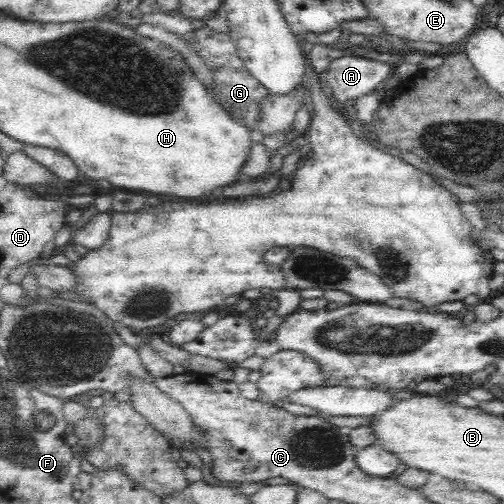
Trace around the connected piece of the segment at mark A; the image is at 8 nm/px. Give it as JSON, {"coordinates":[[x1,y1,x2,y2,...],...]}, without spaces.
{"coordinates":[[336,55,327,68,327,83,345,108,351,100,381,88,382,82,394,73,394,67,362,56]]}

